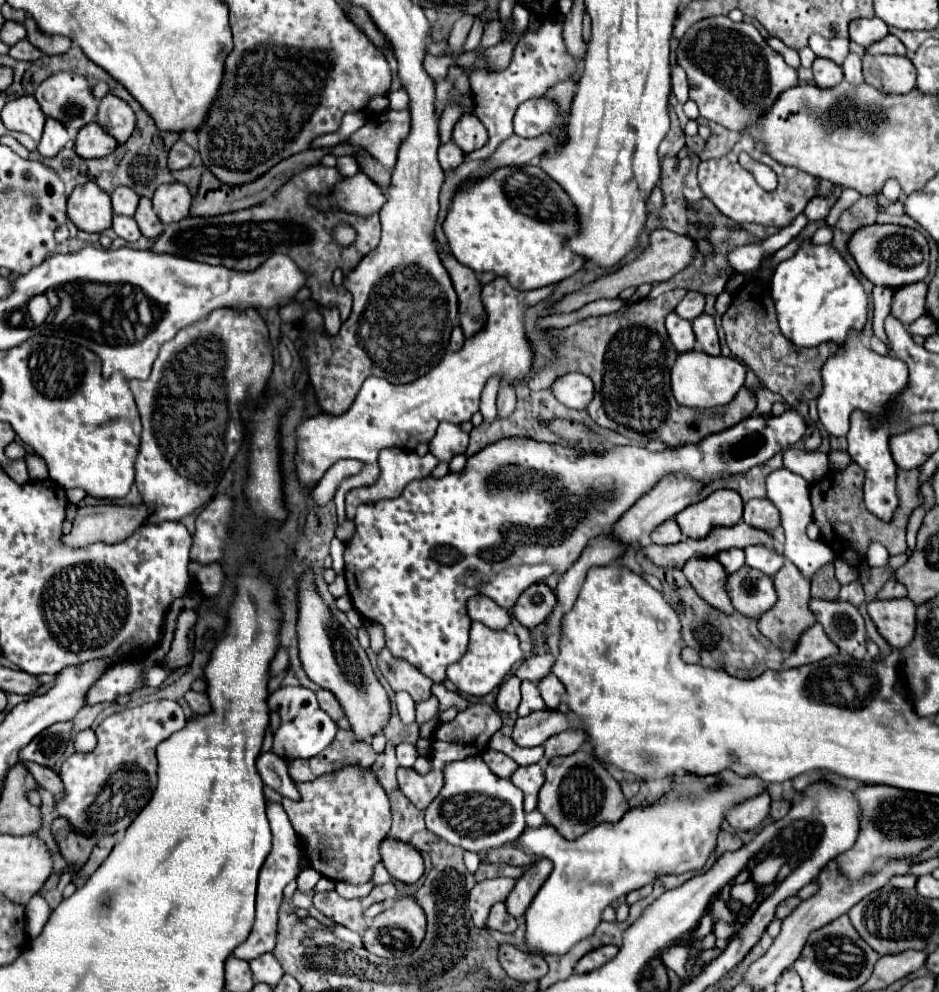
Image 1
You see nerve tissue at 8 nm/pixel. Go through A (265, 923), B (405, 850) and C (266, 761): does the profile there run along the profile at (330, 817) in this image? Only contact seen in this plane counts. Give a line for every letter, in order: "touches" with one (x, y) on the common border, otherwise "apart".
A: touches (292, 826)
B: touches (378, 849)
C: touches (297, 791)

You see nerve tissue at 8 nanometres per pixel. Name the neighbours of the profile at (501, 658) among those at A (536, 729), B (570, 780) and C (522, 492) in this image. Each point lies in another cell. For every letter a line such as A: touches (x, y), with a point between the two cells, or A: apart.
A: apart
B: apart
C: touches (463, 654)

